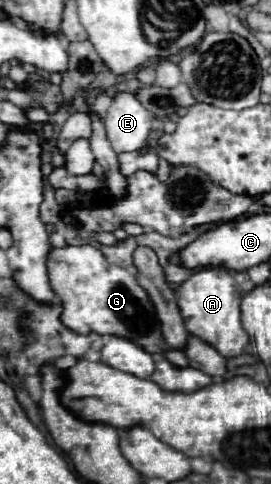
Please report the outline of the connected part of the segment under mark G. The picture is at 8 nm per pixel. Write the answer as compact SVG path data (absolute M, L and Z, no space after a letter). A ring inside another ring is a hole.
M65 245L49 251L47 273L55 295L63 303L61 321L69 329L81 335L129 335L129 339L137 339L137 343L141 343L141 347L145 347L151 355L163 351L163 347L157 345L163 335L153 303L145 289L137 283L131 269L109 265L103 253L93 245Z

